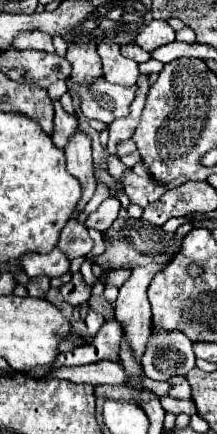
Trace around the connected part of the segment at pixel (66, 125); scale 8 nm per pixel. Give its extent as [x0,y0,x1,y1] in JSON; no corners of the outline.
[53,100,77,148]

